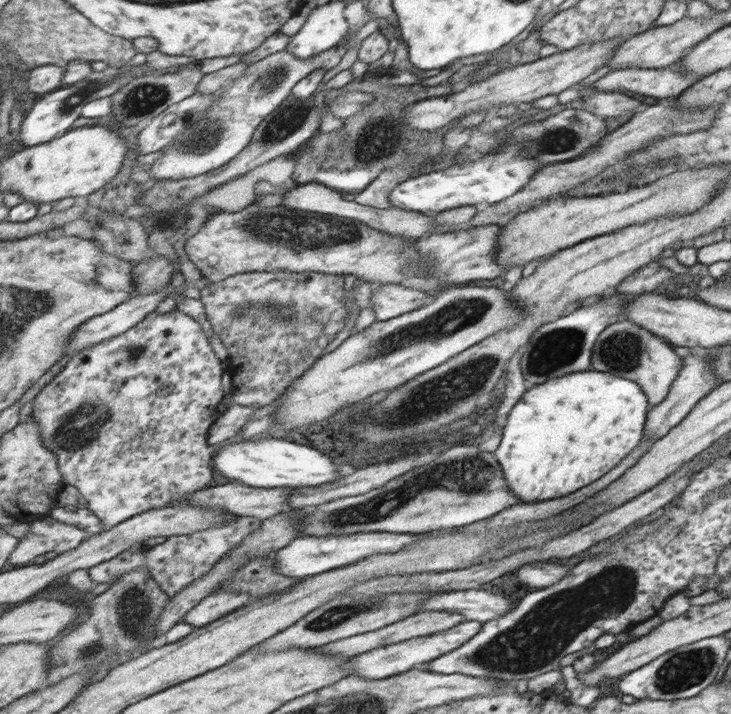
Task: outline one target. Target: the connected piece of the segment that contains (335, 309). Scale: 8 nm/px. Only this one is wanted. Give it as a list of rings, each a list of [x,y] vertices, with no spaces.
[[[277,270],[275,272],[247,272],[237,274],[226,278],[225,280],[211,283],[201,289],[200,300],[205,306],[208,320],[211,322],[215,333],[220,341],[228,348],[229,352],[229,368],[233,374],[233,392],[230,400],[224,400],[227,408],[233,403],[241,406],[269,406],[275,398],[282,396],[286,388],[293,382],[293,379],[300,379],[310,368],[310,365],[317,359],[317,356],[323,356],[325,352],[329,352],[329,344],[333,344],[333,340],[337,340],[337,336],[341,336],[341,330],[345,325],[345,292],[342,291],[342,275],[329,275],[321,272],[289,272],[288,270]]]

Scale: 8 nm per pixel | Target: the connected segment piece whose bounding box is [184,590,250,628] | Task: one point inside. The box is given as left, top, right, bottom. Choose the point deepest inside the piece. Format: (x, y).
(217, 605)

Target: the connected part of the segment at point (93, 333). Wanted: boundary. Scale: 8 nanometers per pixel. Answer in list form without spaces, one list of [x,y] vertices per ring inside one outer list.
[[[163,288],[157,293],[132,297],[113,311],[92,318],[73,336],[73,342],[68,344],[68,352],[88,349],[128,332],[157,310],[165,298],[172,297],[173,294]]]

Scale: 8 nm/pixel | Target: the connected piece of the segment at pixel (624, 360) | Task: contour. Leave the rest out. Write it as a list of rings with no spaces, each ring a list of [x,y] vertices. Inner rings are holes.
[[[629,320],[616,321],[600,333],[592,348],[590,366],[599,372],[635,381],[648,397],[650,408],[666,398],[673,380],[676,380],[677,370],[682,368],[681,360],[673,354],[669,344],[665,344],[663,339],[649,333],[647,329],[631,324]]]

